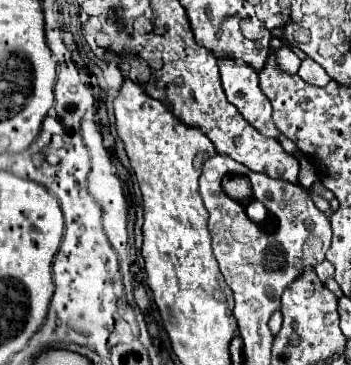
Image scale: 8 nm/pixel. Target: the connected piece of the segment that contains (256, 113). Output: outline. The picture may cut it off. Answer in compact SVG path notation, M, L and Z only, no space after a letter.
M230 55L222 57L220 59L220 75L222 75L222 87L226 91L226 97L232 105L236 105L236 109L244 115L244 119L248 123L252 123L255 129L258 129L262 135L266 137L274 138L282 145L284 150L290 154L300 152L296 144L282 134L276 129L274 123L272 123L272 103L270 99L264 95L264 91L260 89L260 83L258 83L258 71L252 69L252 65L244 63L244 61L238 61Z

